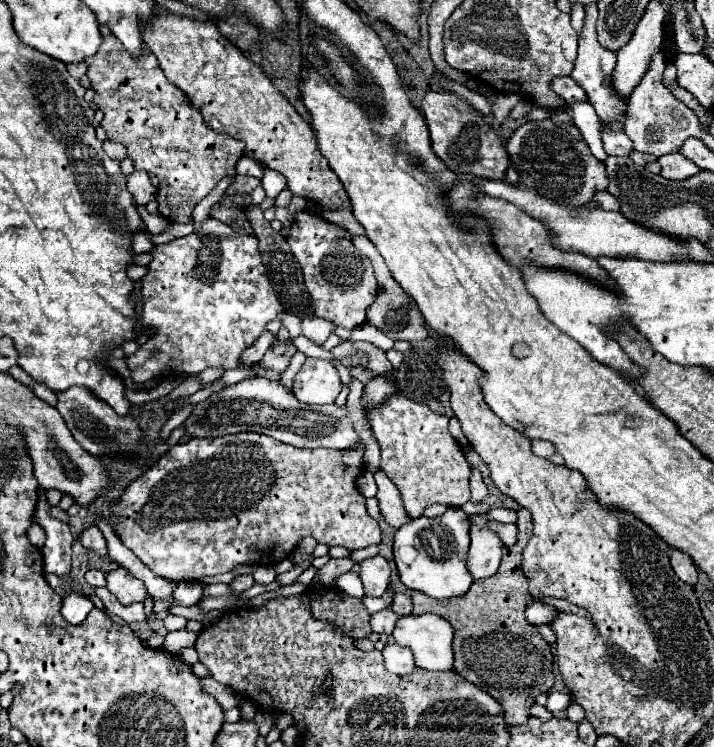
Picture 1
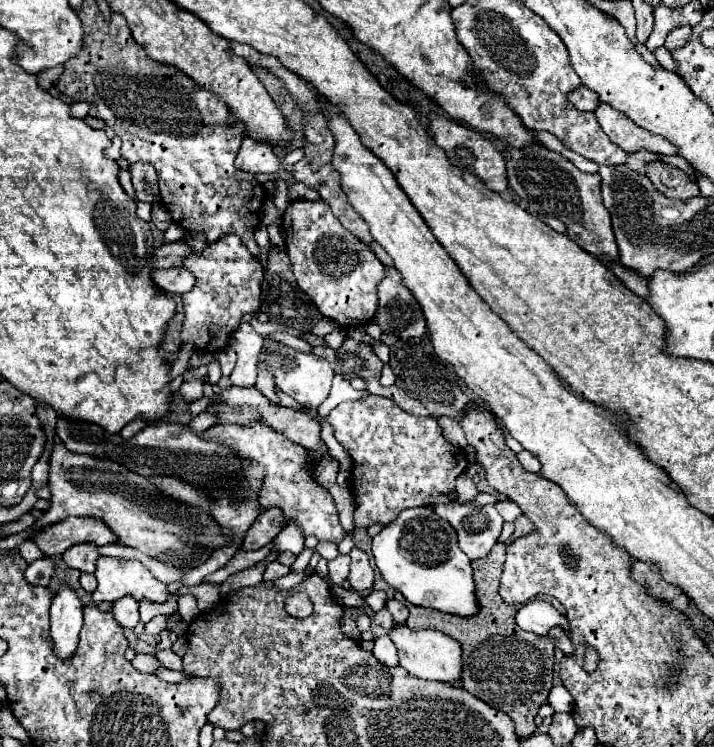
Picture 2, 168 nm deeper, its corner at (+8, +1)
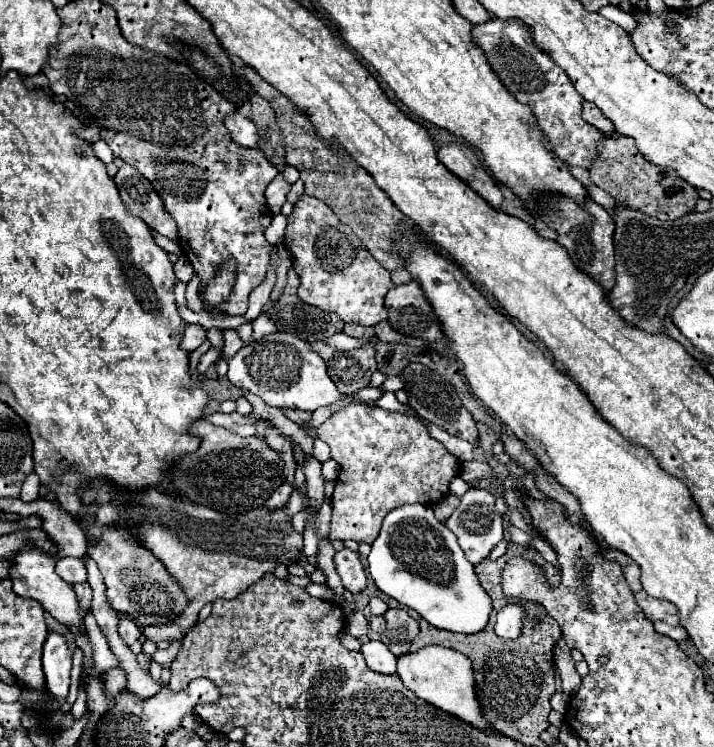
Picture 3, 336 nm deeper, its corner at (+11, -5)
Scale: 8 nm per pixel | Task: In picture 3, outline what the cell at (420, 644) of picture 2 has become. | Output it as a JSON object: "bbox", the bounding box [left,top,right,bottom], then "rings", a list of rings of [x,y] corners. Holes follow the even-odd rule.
{"bbox":[398,645,490,729],"rings":[[[428,645],[416,653],[404,653],[398,657],[398,677],[420,699],[430,701],[438,709],[446,709],[446,713],[452,713],[460,717],[462,721],[468,721],[470,725],[490,729],[490,725],[484,723],[484,717],[480,713],[480,705],[478,705],[476,691],[474,691],[472,663],[468,661],[466,655],[452,651],[448,647]]]}

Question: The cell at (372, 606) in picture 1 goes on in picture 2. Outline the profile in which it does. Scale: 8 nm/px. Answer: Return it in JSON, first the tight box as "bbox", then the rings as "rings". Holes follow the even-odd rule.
{"bbox":[365,591,387,611],"rings":[[[371,591],[371,593],[369,593],[369,597],[367,597],[365,601],[369,603],[369,607],[371,607],[373,611],[381,611],[381,609],[385,607],[387,595],[385,595],[385,591]]]}

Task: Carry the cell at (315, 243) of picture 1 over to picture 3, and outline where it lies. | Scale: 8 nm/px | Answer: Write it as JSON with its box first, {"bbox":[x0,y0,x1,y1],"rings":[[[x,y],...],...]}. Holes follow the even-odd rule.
{"bbox":[284,195,394,327],"rings":[[[302,195],[294,205],[294,211],[288,215],[284,245],[290,251],[294,271],[300,277],[298,297],[304,303],[336,313],[344,323],[372,327],[386,321],[384,295],[394,287],[390,273],[374,261],[352,229],[342,225],[326,203]]]}

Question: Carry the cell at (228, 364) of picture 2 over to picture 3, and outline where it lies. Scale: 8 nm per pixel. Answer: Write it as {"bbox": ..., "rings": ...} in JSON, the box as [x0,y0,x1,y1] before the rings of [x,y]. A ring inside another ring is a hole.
{"bbox":[226,333,340,411],"rings":[[[274,333],[262,341],[244,345],[234,357],[226,359],[228,379],[236,387],[244,387],[258,395],[270,407],[290,407],[302,411],[316,411],[318,407],[334,403],[340,393],[326,373],[326,363],[314,353],[308,343],[290,335]]]}

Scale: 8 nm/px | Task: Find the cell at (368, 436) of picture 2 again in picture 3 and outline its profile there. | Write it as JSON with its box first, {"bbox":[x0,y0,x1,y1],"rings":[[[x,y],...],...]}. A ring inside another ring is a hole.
{"bbox":[318,405,460,543],"rings":[[[348,405],[336,411],[328,421],[318,427],[318,437],[330,447],[332,459],[340,465],[336,491],[332,495],[332,527],[330,541],[354,539],[372,543],[378,537],[384,517],[406,503],[434,505],[450,491],[450,481],[458,475],[460,463],[448,449],[436,441],[428,429],[414,417],[380,409],[376,405]]]}

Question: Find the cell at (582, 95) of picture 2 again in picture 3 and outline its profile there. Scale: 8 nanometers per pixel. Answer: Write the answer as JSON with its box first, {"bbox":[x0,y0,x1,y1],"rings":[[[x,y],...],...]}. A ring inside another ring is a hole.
{"bbox":[582,101,614,135],"rings":[[[588,101],[582,103],[582,119],[584,119],[586,123],[594,125],[594,127],[596,127],[598,131],[602,131],[604,135],[614,133],[614,125],[602,115],[602,111],[600,111],[596,105],[592,105],[592,103],[588,103]]]}

